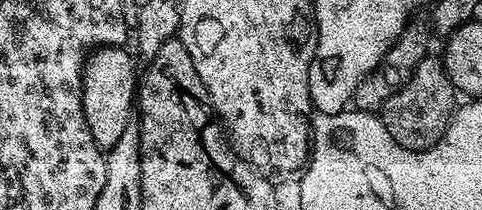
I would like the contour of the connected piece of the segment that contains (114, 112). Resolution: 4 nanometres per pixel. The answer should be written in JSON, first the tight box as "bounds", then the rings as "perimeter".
{"bounds":[82,47,136,151],"perimeter":[[[98,47],[82,62],[84,115],[88,123],[88,131],[92,131],[92,139],[103,151],[109,151],[116,143],[116,139],[120,139],[124,127],[132,123],[132,114],[136,109],[135,58],[133,56],[130,58],[126,51],[122,47]]]}

